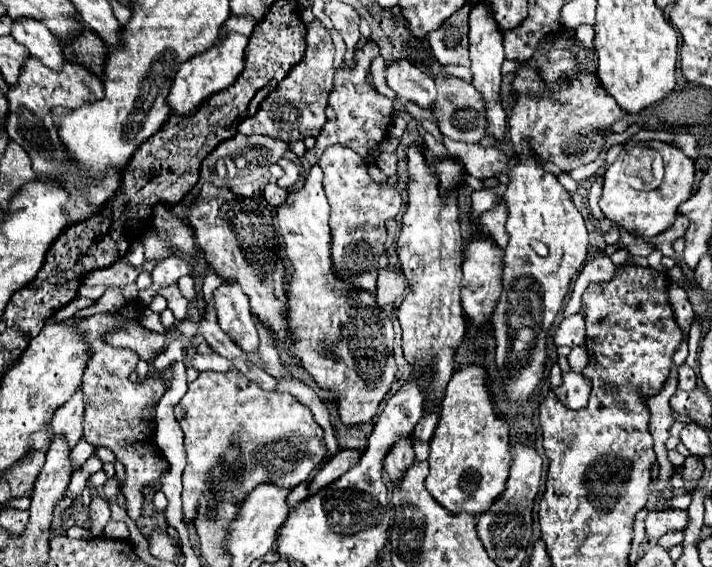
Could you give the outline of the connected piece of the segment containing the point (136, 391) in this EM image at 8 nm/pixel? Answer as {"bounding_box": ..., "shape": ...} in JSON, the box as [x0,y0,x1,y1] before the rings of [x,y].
{"bounding_box":[79,314,169,522],"shape":[[[95,314],[83,318],[79,328],[85,332],[85,338],[91,344],[91,360],[87,362],[83,374],[83,392],[85,392],[85,422],[83,422],[83,438],[93,446],[107,446],[113,450],[119,462],[127,468],[127,480],[123,486],[123,494],[127,496],[127,514],[133,522],[141,516],[143,506],[143,488],[147,484],[157,482],[167,470],[169,462],[155,446],[155,424],[141,420],[145,410],[153,410],[153,404],[165,394],[165,378],[161,374],[153,374],[145,380],[131,382],[129,374],[137,364],[137,354],[125,348],[113,348],[101,342],[101,338],[119,326],[121,318],[117,314]]]}

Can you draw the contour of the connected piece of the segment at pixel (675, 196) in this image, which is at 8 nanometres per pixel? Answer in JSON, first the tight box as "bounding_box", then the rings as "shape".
{"bounding_box":[601,142,695,236],"shape":[[[653,142],[653,148],[663,154],[665,162],[665,176],[659,188],[649,190],[641,178],[631,176],[625,172],[625,162],[617,158],[605,172],[605,182],[603,182],[603,196],[601,196],[601,210],[603,214],[617,222],[621,228],[627,232],[635,232],[637,236],[657,236],[663,230],[675,222],[677,216],[677,206],[685,202],[691,192],[693,192],[693,180],[695,180],[695,162],[683,154],[681,148],[665,142]]]}

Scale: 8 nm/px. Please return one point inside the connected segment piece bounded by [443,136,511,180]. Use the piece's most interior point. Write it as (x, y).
(480, 162)

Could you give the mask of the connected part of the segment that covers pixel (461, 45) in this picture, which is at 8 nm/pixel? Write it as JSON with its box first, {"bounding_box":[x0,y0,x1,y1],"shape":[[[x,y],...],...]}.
{"bounding_box":[427,4,469,66],"shape":[[[465,4],[459,12],[455,12],[439,30],[433,30],[427,36],[427,42],[439,60],[441,66],[457,64],[457,66],[469,66],[469,4]]]}

